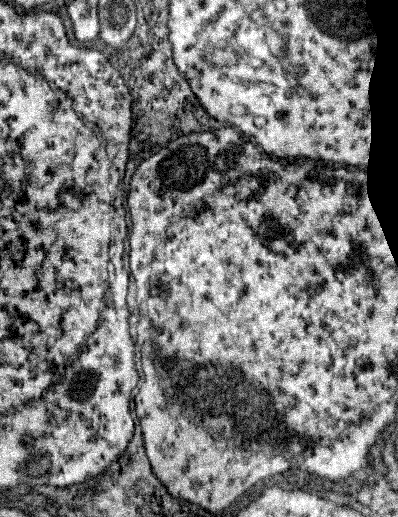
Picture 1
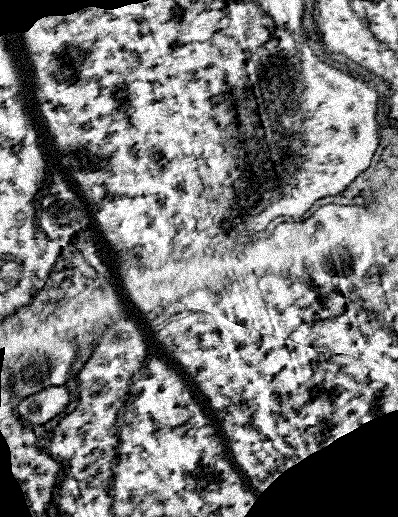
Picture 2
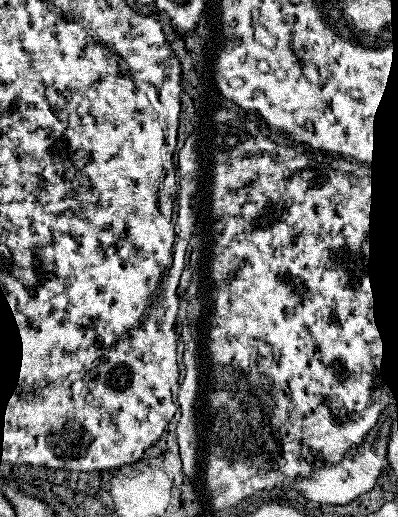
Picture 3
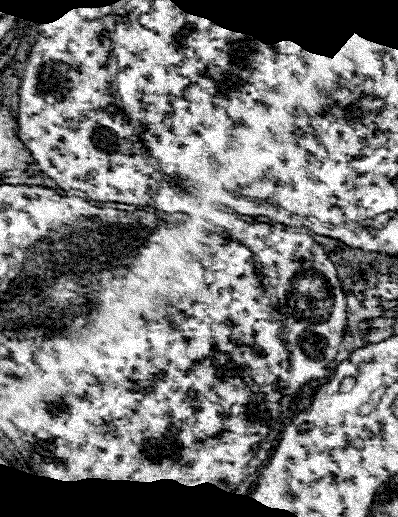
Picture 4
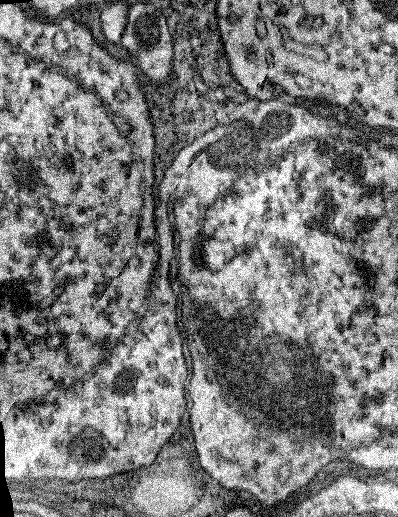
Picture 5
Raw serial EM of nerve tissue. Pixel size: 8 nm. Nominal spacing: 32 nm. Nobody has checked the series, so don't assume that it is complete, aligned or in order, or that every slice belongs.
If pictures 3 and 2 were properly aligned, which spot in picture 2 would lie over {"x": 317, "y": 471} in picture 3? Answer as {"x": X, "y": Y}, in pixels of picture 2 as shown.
{"x": 278, "y": 18}

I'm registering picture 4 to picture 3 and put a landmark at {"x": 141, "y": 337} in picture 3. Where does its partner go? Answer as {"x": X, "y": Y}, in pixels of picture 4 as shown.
{"x": 143, "y": 171}

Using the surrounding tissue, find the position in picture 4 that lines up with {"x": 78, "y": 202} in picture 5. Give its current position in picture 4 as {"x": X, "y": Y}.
{"x": 320, "y": 154}

